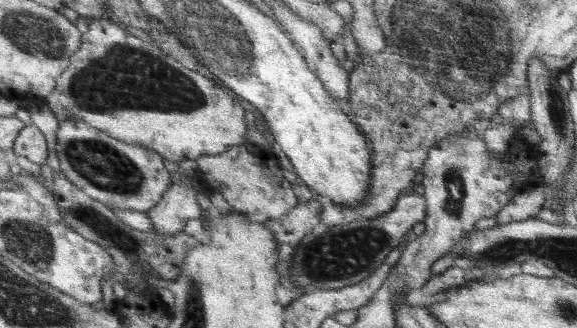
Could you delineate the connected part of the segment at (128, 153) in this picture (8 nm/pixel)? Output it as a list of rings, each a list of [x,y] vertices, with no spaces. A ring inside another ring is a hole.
[[[71,119],[60,123],[57,135],[56,149],[63,172],[83,192],[110,209],[147,213],[171,188],[164,157],[149,147],[121,142],[87,122]]]

